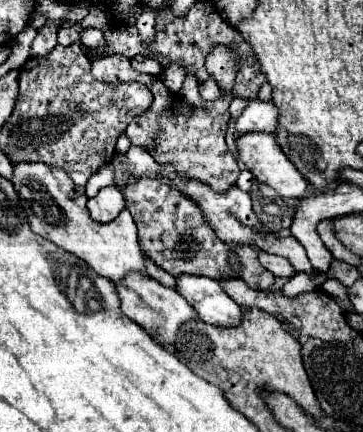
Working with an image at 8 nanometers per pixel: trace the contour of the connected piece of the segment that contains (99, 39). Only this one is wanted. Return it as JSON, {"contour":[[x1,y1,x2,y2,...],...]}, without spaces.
{"contour":[[83,29,81,31,81,43,89,49,89,51,99,51,103,53,105,51,105,35,99,31,99,29]]}

